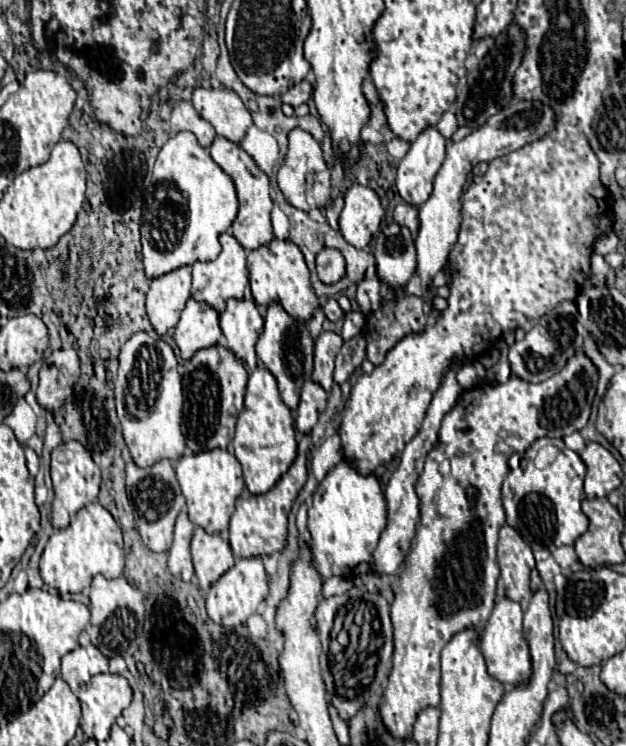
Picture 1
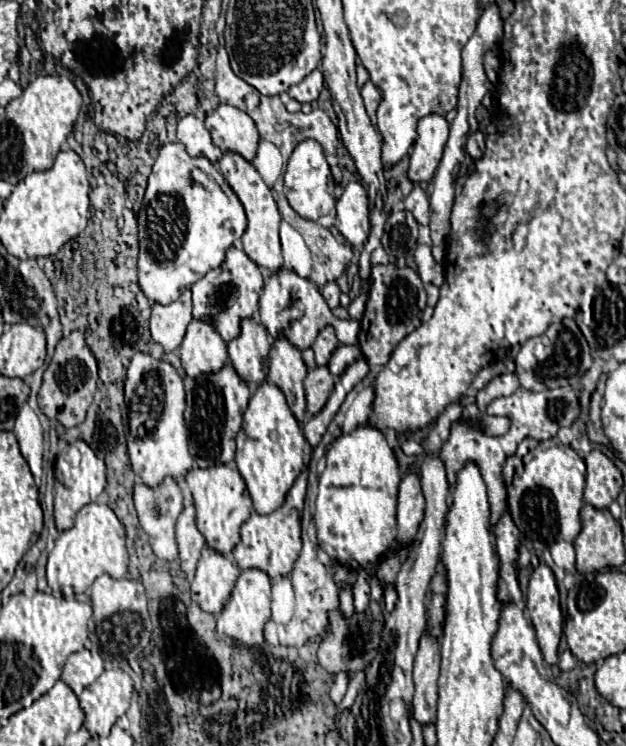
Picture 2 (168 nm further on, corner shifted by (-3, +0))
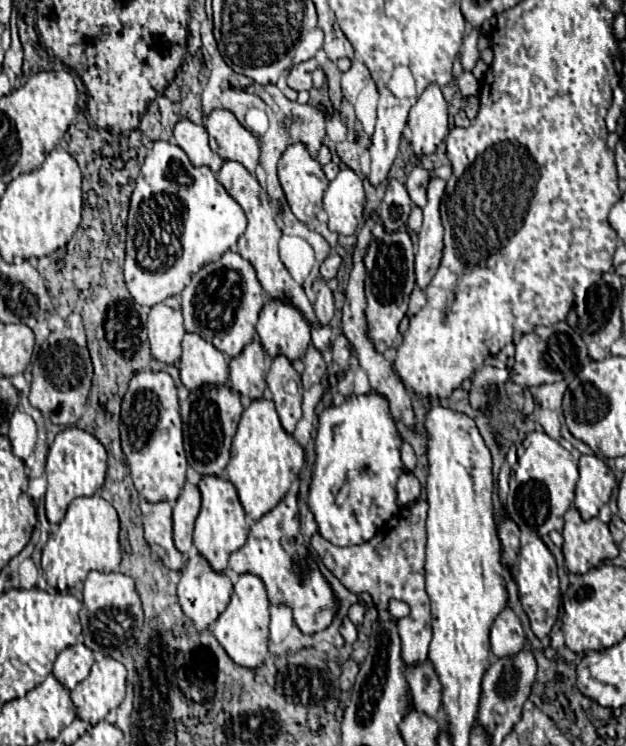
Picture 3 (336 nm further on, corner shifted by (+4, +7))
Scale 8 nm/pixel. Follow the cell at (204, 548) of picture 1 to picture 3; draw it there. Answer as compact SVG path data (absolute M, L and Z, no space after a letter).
M193 552L187 560L185 572L181 572L181 582L177 586L177 592L179 592L179 604L183 612L191 618L197 632L205 632L217 620L217 616L227 608L233 592L233 584L227 578L227 574L219 574L211 570L209 562L199 552Z

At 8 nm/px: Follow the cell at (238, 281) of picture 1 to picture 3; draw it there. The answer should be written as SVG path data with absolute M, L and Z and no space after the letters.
M231 250L219 262L203 266L191 278L191 284L181 292L185 332L201 336L229 358L239 356L241 350L249 342L253 342L257 316L263 304L265 304L265 294L255 276L253 266Z

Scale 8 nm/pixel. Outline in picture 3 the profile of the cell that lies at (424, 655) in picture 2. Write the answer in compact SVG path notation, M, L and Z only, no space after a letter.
M417 500L403 506L375 536L359 546L333 546L321 534L313 534L313 548L323 564L351 592L369 592L377 610L389 610L389 600L403 600L411 608L411 620L421 622L421 648L403 648L405 664L417 664L427 658L431 642L431 606L425 592L425 512L427 502Z

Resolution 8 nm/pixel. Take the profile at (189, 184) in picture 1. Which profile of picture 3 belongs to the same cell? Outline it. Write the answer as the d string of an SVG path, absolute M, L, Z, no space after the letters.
M155 142L141 166L129 206L123 264L129 294L149 308L177 296L193 274L237 244L245 226L245 212L207 166L193 166L177 144Z

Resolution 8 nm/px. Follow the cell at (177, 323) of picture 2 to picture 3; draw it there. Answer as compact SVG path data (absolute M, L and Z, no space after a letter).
M169 298L153 306L149 312L147 330L153 358L177 366L181 358L181 340L185 336L179 300Z

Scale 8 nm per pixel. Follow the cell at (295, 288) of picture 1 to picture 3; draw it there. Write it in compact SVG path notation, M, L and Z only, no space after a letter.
M269 300L257 322L259 342L269 358L285 356L291 362L301 360L311 344L309 324L301 312L287 302Z

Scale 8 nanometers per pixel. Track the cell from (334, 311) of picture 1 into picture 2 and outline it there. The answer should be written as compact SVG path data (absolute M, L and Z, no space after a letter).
M326 283L320 293L326 299L326 303L328 303L330 309L336 309L340 305L340 289L338 289L336 283Z

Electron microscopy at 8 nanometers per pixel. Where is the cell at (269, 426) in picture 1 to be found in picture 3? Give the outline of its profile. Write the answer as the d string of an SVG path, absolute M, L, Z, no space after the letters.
M265 398L251 402L251 406L243 412L243 418L239 422L231 446L231 462L225 468L227 478L237 488L243 510L253 520L259 520L265 512L273 510L287 494L293 478L299 476L303 462L305 452L295 442L295 438L283 430L275 404Z

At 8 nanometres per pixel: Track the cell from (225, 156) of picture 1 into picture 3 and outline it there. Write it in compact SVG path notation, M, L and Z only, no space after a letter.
M225 160L223 162L223 168L219 170L217 174L217 180L223 184L223 188L237 200L237 204L243 208L245 216L247 216L247 230L245 234L239 238L237 242L237 248L239 248L239 254L251 262L251 266L255 268L255 274L257 274L257 280L261 282L267 298L271 300L281 300L281 302L287 302L287 304L293 304L293 308L297 308L305 320L309 322L311 326L311 340L315 344L317 350L325 352L329 342L335 340L335 334L327 328L327 326L319 326L317 324L317 318L315 318L315 312L313 312L313 306L309 302L309 298L305 296L305 290L301 284L293 282L293 278L289 276L287 268L283 266L281 258L279 258L279 238L281 238L281 230L277 228L275 220L273 220L273 212L271 212L271 206L269 206L269 198L267 198L267 192L259 186L257 178L253 174L247 172L245 166L241 166L239 162L231 162L231 160Z

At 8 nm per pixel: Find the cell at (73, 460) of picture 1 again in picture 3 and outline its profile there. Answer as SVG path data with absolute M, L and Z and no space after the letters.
M75 426L61 430L49 448L47 468L45 468L45 476L47 476L47 496L45 496L47 520L51 524L59 524L65 516L67 504L73 498L95 494L105 482L105 470L107 470L107 450L93 434L89 434L81 428L75 428Z

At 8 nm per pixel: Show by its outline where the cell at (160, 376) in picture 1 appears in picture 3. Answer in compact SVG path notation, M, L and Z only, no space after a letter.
M143 370L143 372L137 372L135 378L131 380L127 394L123 398L123 406L121 406L121 446L123 446L123 454L127 458L127 466L131 470L131 478L133 478L137 492L149 502L165 500L165 502L173 504L177 500L177 496L181 494L181 488L185 486L187 458L185 458L185 450L183 450L177 388L175 388L173 378L167 372Z

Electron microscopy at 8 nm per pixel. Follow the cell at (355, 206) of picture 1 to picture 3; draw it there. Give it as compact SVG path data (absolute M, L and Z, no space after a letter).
M343 168L339 170L337 178L329 182L325 196L323 196L323 204L325 204L325 212L329 216L329 230L337 232L337 234L355 234L357 226L365 220L365 190L363 190L363 180L351 170L351 168Z

